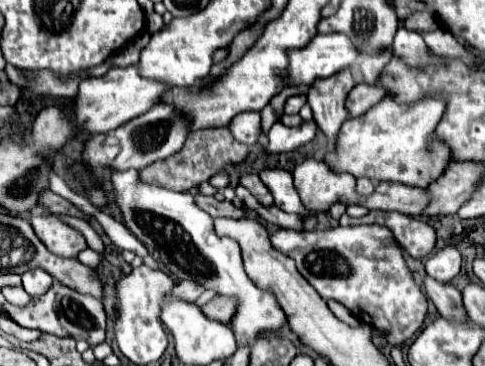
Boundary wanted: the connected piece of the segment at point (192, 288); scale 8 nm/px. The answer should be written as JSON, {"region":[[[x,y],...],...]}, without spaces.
{"region":[[[182,281],[182,283],[176,283],[172,289],[172,295],[180,297],[184,301],[196,301],[202,293],[204,293],[204,289],[196,281]]]}

